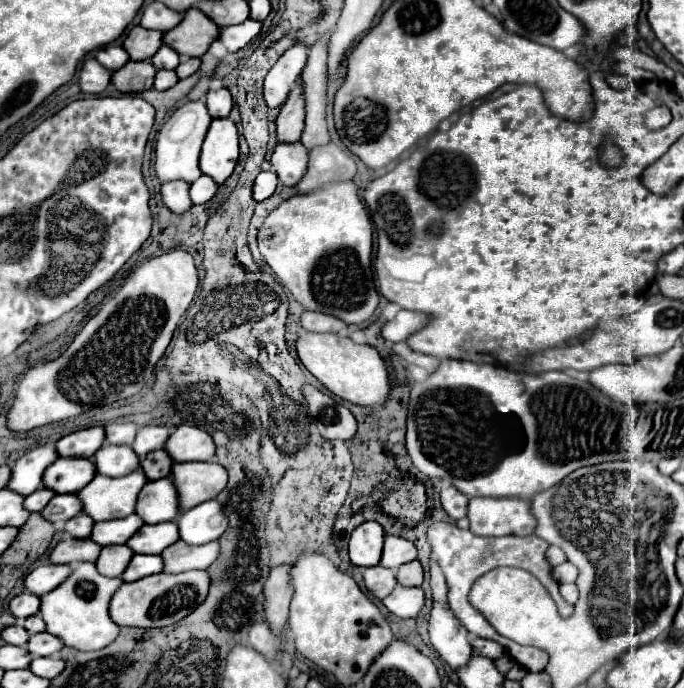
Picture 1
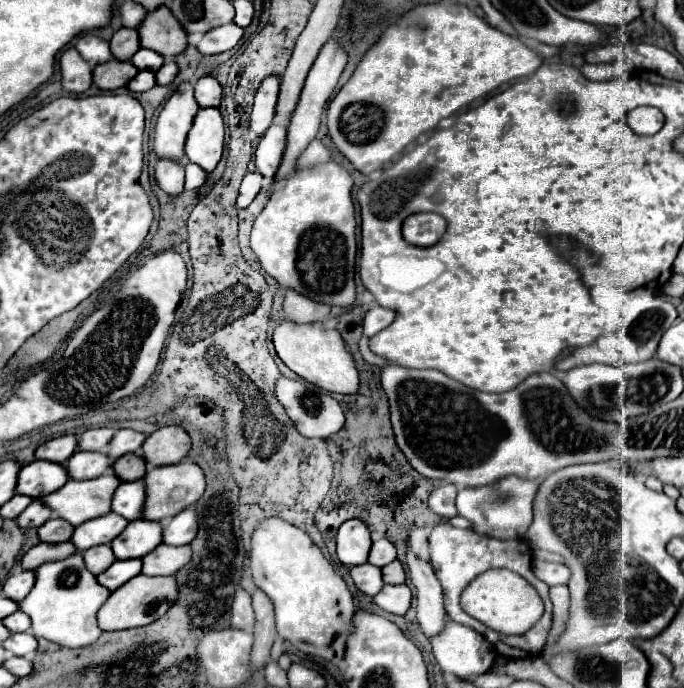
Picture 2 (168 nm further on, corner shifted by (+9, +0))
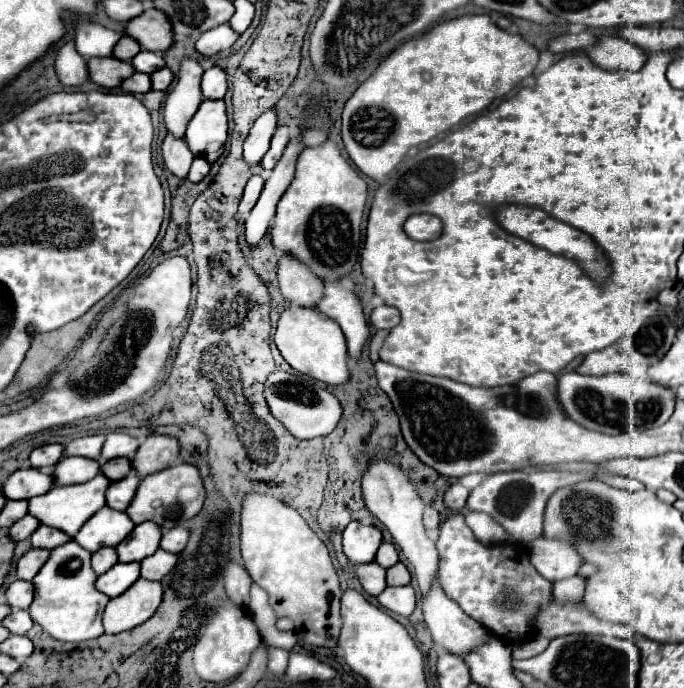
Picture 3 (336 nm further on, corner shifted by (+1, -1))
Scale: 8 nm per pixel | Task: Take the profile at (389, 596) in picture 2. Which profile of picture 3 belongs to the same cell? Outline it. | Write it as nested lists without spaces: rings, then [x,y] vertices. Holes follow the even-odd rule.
[[[394,586],[394,588],[386,588],[380,596],[378,602],[400,616],[410,616],[416,608],[416,594],[412,586]]]

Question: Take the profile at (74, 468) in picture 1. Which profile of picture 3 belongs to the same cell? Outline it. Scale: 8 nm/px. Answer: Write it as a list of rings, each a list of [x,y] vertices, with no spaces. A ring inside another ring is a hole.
[[[36,468],[16,470],[6,482],[4,482],[4,496],[8,500],[28,500],[40,494],[46,494],[54,486],[54,476],[44,474]]]

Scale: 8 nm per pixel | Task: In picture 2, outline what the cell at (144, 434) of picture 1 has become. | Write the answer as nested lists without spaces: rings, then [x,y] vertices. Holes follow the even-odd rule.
[[[118,429],[104,453],[110,459],[118,459],[120,455],[126,455],[126,453],[138,453],[140,443],[144,443],[144,439],[146,439],[144,433],[138,433],[132,429]]]

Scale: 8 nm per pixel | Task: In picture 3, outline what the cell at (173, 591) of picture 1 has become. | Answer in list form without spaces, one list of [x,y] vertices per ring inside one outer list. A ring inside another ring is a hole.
[[[138,578],[136,584],[132,584],[132,588],[128,588],[128,592],[124,592],[122,596],[116,596],[108,602],[104,616],[102,616],[106,634],[120,634],[120,632],[136,628],[138,624],[144,624],[148,618],[152,618],[152,614],[156,614],[162,598],[164,598],[164,588],[160,582]]]

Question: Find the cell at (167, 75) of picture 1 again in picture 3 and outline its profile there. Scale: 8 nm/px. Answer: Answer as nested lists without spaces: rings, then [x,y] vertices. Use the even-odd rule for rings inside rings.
[[[136,72],[134,76],[130,76],[128,80],[122,82],[122,90],[124,90],[124,92],[130,92],[130,94],[146,94],[148,90],[152,90],[150,74]]]

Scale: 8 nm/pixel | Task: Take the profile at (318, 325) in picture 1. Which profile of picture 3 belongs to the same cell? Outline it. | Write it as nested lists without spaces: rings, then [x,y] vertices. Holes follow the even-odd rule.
[[[282,256],[278,264],[278,284],[282,296],[300,308],[318,308],[320,298],[324,298],[324,284],[316,278],[306,264],[292,256]]]

